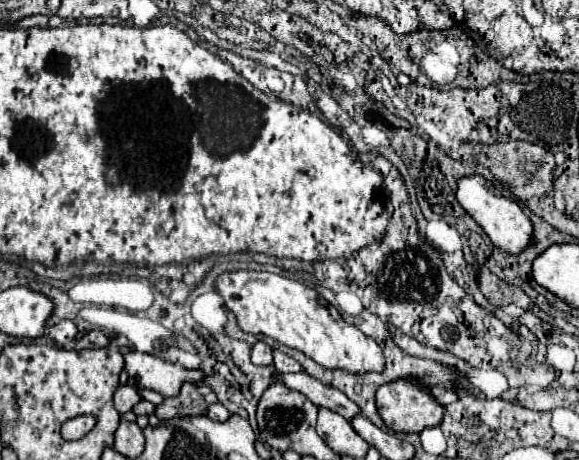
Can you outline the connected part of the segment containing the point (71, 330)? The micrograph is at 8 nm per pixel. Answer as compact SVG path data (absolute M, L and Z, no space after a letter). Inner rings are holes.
M63 319L61 323L49 327L51 339L55 339L55 343L61 345L61 347L71 347L71 343L77 337L77 333L79 333L79 329L77 329L77 325L71 319Z

